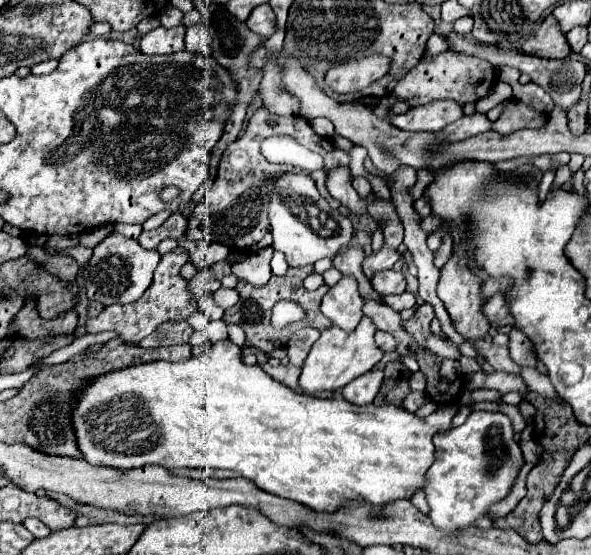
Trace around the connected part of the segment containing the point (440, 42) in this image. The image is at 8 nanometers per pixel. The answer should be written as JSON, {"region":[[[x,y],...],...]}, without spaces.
{"region":[[[434,33],[434,35],[428,39],[426,55],[428,55],[428,57],[432,57],[432,55],[438,55],[438,53],[442,53],[442,51],[446,51],[446,49],[448,49],[448,47],[446,47],[444,39],[442,39],[438,33]]]}

